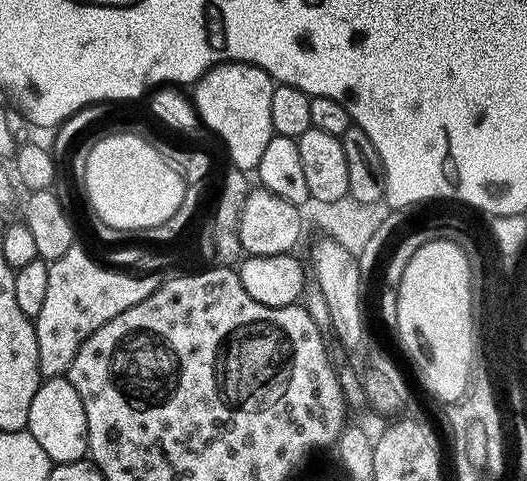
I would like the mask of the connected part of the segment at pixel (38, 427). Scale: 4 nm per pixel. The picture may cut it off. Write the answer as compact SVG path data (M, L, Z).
M50 376L42 379L35 398L31 398L28 432L43 446L47 458L53 464L66 464L86 459L89 451L87 438L87 414L75 386L65 376Z

